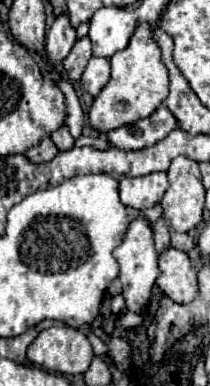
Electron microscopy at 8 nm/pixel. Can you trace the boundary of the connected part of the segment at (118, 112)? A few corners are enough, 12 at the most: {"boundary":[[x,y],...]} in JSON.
{"boundary":[[148,23],[110,59],[90,127],[102,135],[150,117],[168,69]]}

